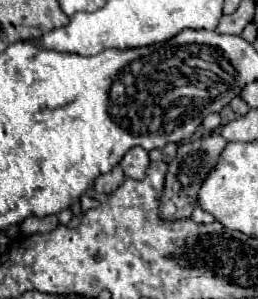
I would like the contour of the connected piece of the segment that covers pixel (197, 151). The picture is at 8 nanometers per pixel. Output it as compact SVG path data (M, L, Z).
M219 133L191 139L191 141L179 145L177 155L169 163L167 185L165 185L165 199L169 199L175 205L173 219L183 219L183 217L189 217L193 213L195 201L197 201L197 191L201 189L201 183L207 179L209 171L213 171L213 167L217 165L217 159L219 159L221 151L225 149L225 145L227 145L227 139L221 137Z

